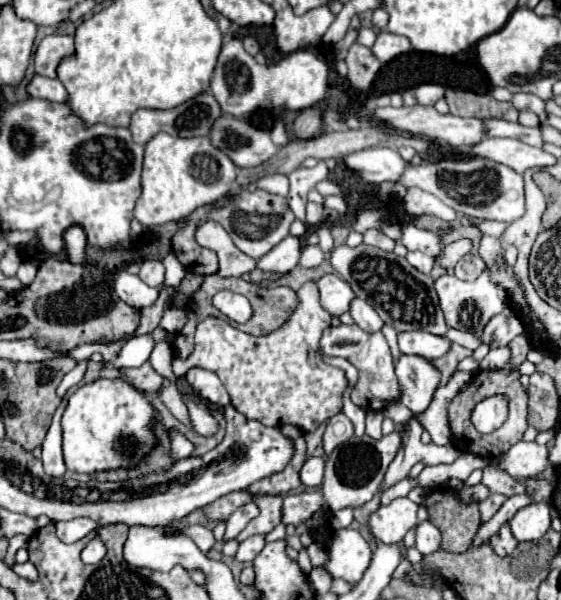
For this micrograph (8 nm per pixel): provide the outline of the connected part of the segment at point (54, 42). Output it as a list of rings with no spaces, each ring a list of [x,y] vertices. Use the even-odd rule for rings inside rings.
[[[48,35],[40,41],[34,63],[36,63],[36,73],[44,77],[58,77],[56,69],[60,65],[60,59],[74,55],[74,37],[70,35]]]

